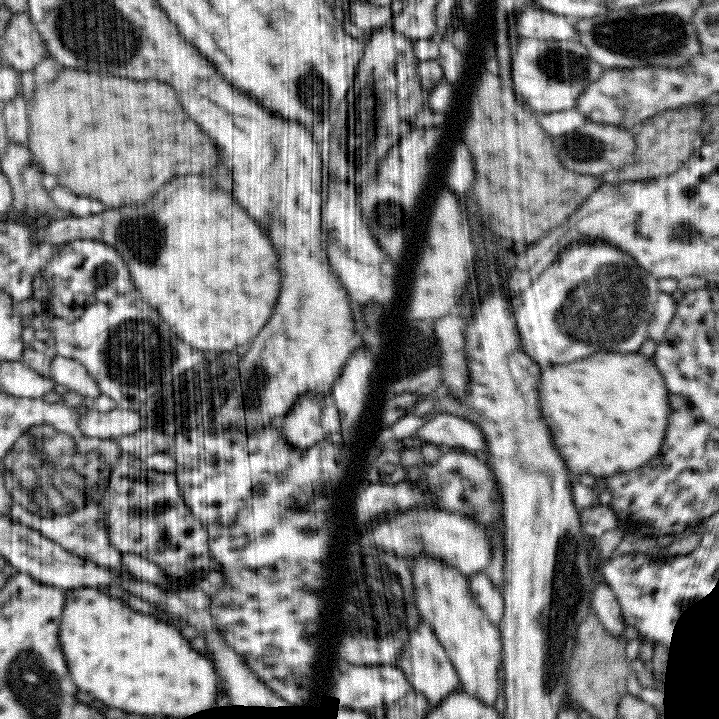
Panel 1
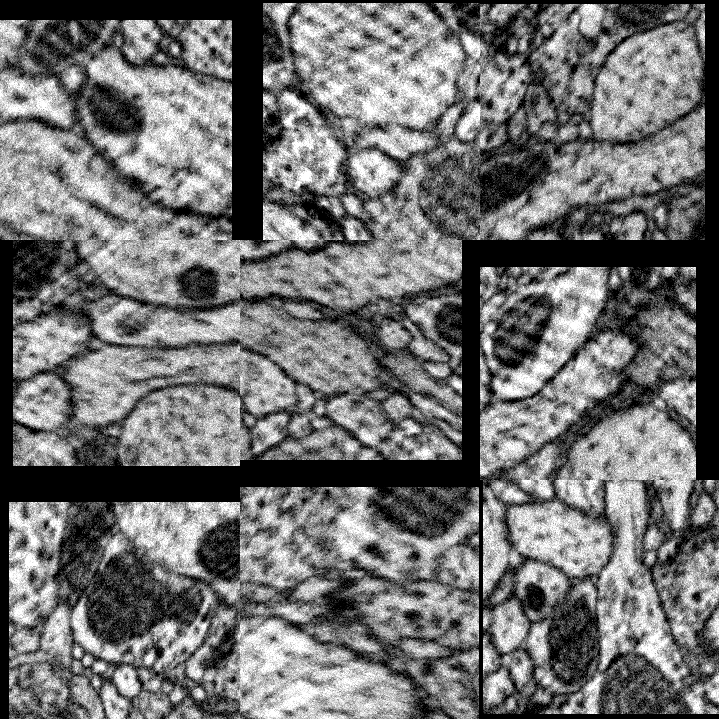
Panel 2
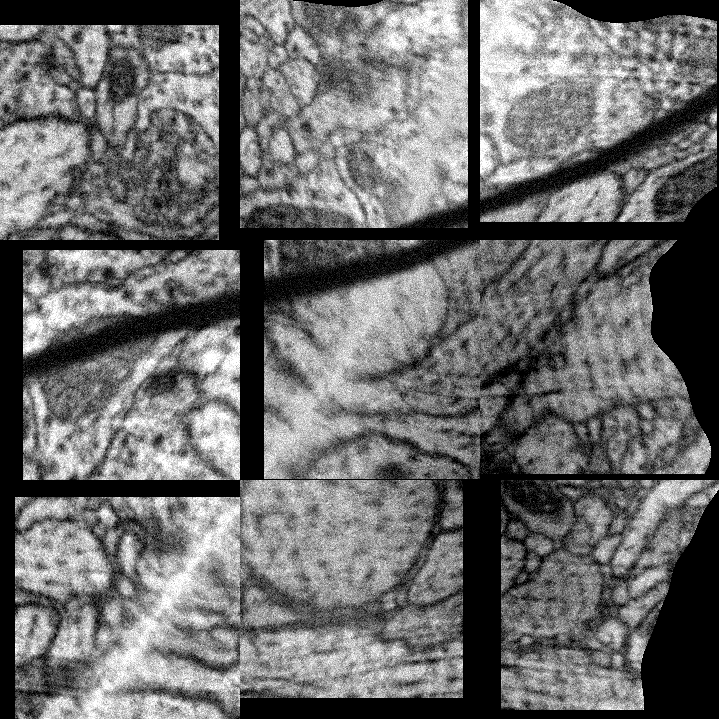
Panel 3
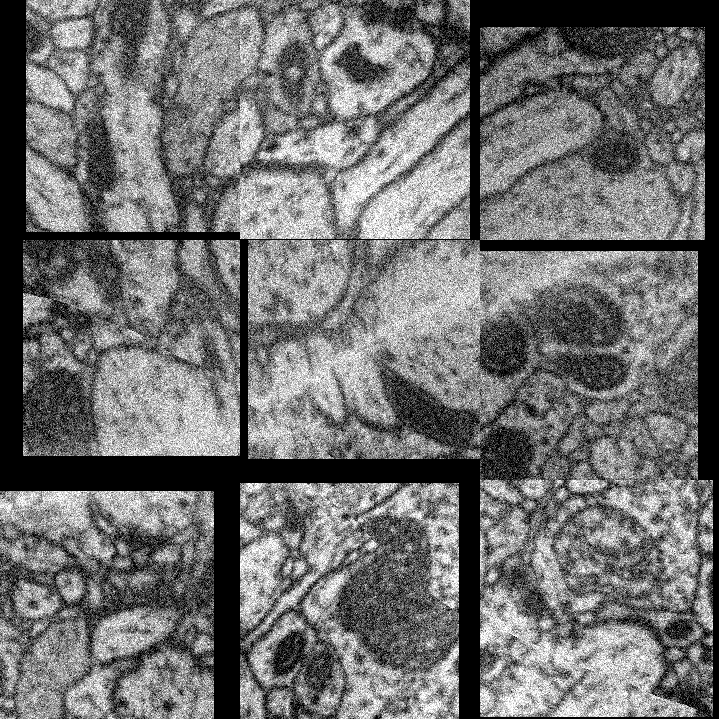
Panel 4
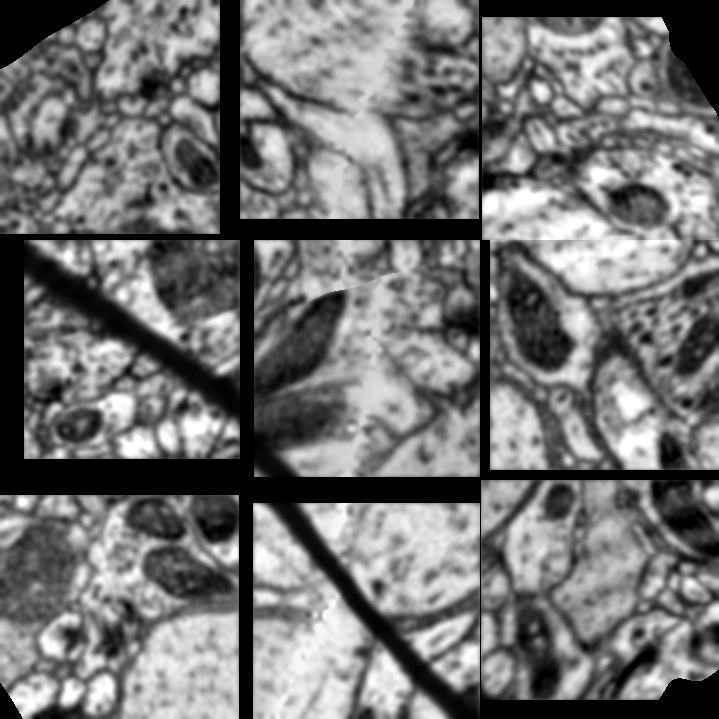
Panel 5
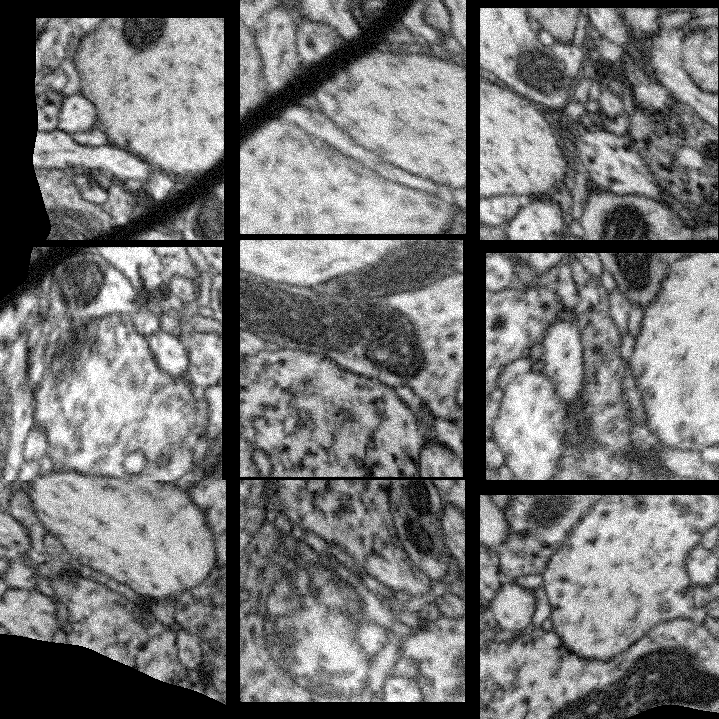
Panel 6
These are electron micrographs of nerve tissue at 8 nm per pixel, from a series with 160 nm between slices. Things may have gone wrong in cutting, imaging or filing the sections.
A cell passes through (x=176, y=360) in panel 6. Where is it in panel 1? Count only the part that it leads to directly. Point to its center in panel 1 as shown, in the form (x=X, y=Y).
(x=18, y=380)

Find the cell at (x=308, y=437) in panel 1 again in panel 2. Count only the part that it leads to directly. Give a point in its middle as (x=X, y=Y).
(x=43, y=403)

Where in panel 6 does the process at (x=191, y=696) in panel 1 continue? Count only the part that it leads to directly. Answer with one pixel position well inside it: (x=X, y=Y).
(x=114, y=524)

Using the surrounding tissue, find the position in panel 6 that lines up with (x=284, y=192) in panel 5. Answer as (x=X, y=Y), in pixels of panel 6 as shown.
(x=451, y=461)

